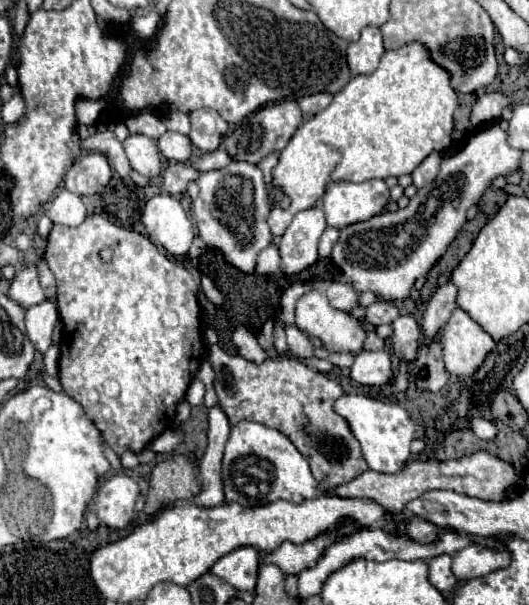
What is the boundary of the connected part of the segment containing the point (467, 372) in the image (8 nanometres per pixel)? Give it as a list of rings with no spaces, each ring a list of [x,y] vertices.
[[[455,308],[449,322],[443,326],[443,360],[449,374],[459,378],[471,378],[485,362],[487,354],[497,346],[465,310]]]

